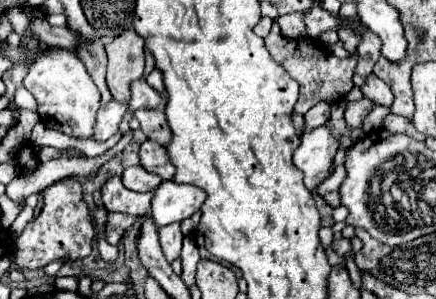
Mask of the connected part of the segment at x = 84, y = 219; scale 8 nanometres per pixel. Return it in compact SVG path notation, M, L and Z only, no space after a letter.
M62 178L58 182L54 182L52 186L48 186L44 190L44 208L42 208L42 214L34 220L34 222L28 222L22 236L18 238L18 256L16 256L16 264L20 268L44 268L46 264L50 264L52 260L56 258L62 258L62 256L70 256L72 260L76 258L84 258L90 254L90 244L92 244L92 238L94 238L94 226L92 226L92 218L90 218L90 210L82 198L82 186L76 178Z

